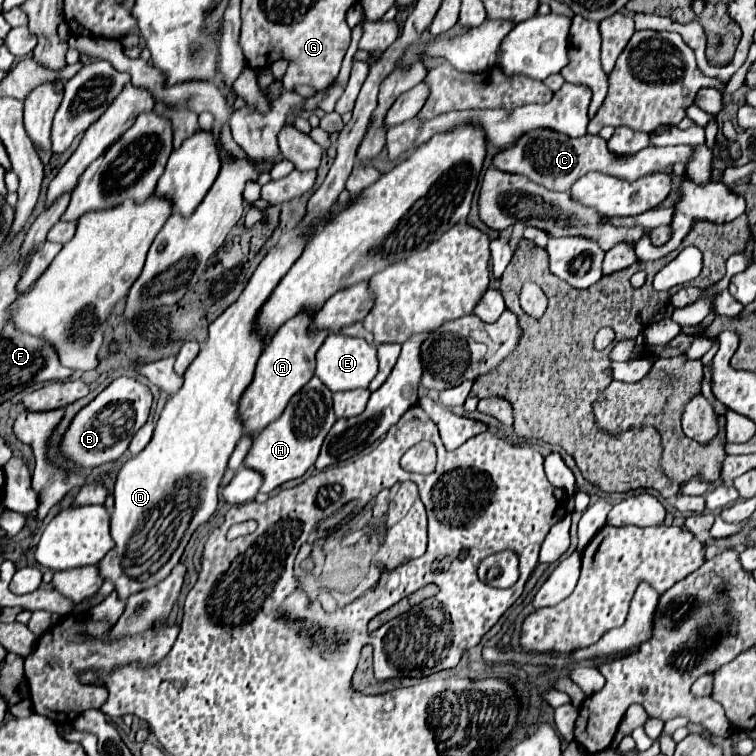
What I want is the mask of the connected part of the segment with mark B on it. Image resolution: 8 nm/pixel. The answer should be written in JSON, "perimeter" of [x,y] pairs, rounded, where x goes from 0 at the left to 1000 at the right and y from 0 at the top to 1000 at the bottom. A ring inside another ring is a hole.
{"perimeter":[[[153,500],[95,553],[87,574],[79,582],[79,601],[106,619],[127,619],[132,614],[156,608],[167,598],[177,574],[193,561],[198,534],[201,521],[196,511],[177,500]]]}

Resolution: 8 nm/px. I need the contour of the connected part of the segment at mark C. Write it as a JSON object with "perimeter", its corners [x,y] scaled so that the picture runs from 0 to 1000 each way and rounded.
{"perimeter":[[[709,169],[704,175],[690,177],[677,193],[661,198],[651,217],[659,225],[675,228],[675,230],[690,230],[701,235],[706,243],[714,243],[725,251],[738,251],[749,254],[754,246],[770,235],[778,228],[796,228],[807,230],[823,238],[844,238],[849,233],[857,233],[870,225],[881,225],[892,217],[902,217],[910,222],[910,214],[918,206],[918,193],[881,193],[881,196],[865,196],[857,193],[841,204],[831,206],[817,206],[804,198],[804,188],[794,183],[791,177],[775,177],[770,183],[754,183],[749,177],[738,177],[728,169]]]}

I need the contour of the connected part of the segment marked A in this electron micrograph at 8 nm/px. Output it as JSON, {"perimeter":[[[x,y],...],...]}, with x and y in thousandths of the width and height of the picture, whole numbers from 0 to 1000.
{"perimeter":[[[394,415],[394,421],[386,421],[384,426],[373,429],[370,437],[360,444],[360,450],[349,458],[341,479],[339,479],[339,492],[336,503],[325,513],[325,519],[317,526],[315,534],[315,553],[323,563],[323,574],[336,579],[344,574],[354,561],[368,556],[373,550],[373,542],[384,532],[384,526],[415,497],[418,487],[418,466],[426,458],[429,447],[434,439],[418,439],[410,442],[410,418],[407,415]]]}

